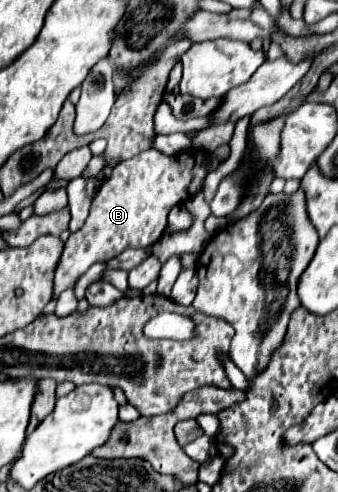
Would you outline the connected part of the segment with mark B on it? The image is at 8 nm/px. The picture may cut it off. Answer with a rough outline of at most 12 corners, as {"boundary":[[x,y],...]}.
{"boundary":[[146,149],[106,167],[70,233],[54,297],[94,263],[146,249],[202,189],[206,153]]}

